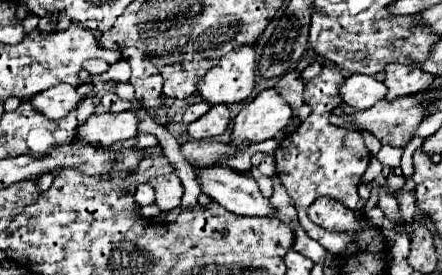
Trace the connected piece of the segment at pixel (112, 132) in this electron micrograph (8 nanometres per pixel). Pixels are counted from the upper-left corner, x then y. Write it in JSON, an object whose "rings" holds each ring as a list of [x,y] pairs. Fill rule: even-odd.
{"rings":[[[132,110],[92,114],[84,124],[78,124],[74,138],[100,146],[118,146],[138,134],[138,118]]]}

